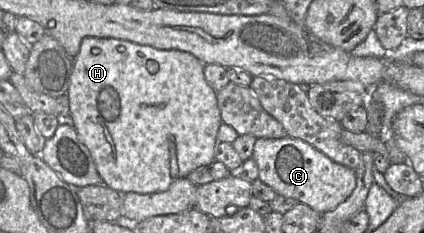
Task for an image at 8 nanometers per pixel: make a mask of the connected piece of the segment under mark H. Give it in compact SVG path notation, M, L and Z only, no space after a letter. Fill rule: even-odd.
M85 37L81 42L79 53L74 58L67 95L73 126L80 140L89 149L104 184L122 194L128 192L140 194L164 192L176 179L186 178L194 169L215 161L217 134L222 123L217 91L205 79L204 64L191 53L181 50L160 50L152 46L116 38Z

